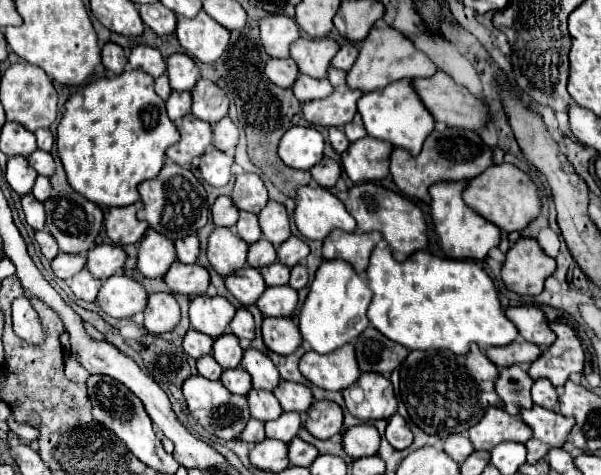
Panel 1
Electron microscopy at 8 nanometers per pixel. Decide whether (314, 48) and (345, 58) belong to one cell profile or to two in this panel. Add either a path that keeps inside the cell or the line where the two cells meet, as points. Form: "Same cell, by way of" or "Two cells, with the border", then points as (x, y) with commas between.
Two cells, with the border (330, 66), (333, 57), (335, 57), (335, 55), (339, 52), (341, 43)

